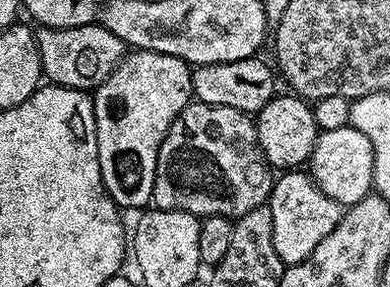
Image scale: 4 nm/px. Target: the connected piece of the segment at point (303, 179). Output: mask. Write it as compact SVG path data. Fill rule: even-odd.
M285 172L274 181L273 191L267 203L271 212L271 228L275 240L275 252L286 266L294 266L311 256L319 245L339 224L343 208L331 196L327 196L305 172Z

